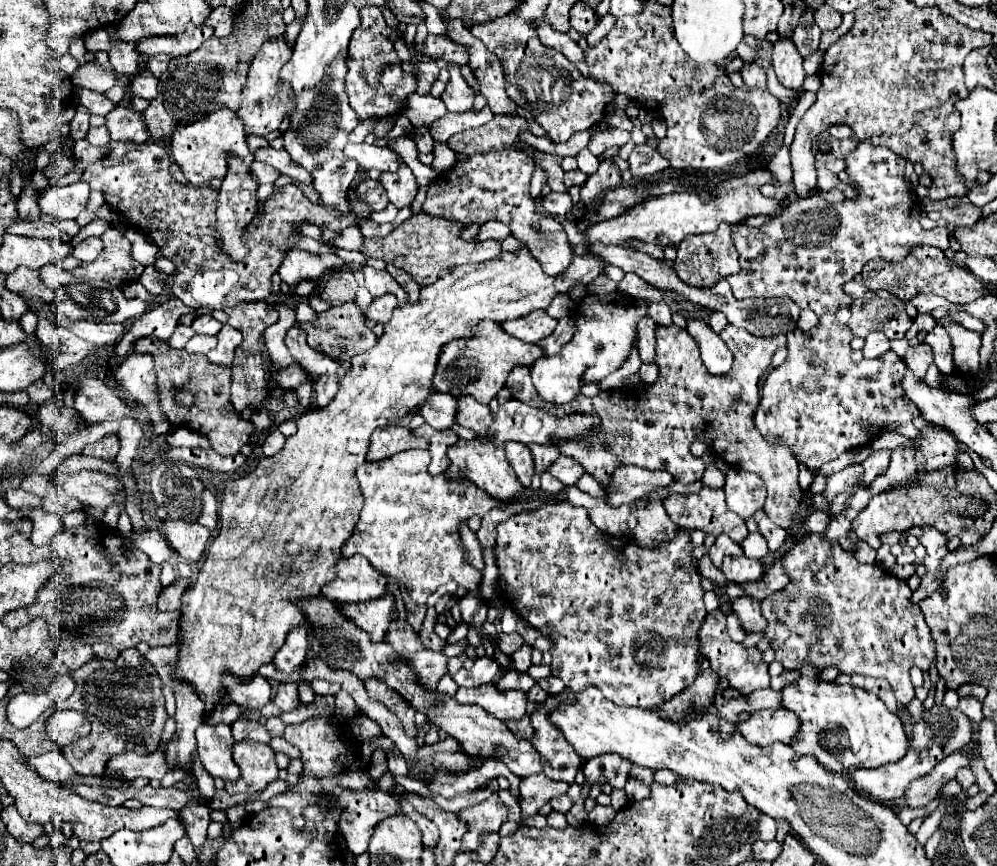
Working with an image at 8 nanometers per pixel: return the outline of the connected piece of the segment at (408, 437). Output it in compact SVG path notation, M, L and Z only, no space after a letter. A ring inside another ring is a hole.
M385 426L371 434L371 444L367 452L367 460L385 460L397 452L411 450L411 448L427 448L427 440L415 438L409 428L403 426Z

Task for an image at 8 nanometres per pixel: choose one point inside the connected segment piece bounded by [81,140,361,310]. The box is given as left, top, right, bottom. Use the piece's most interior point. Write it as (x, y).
(135, 180)

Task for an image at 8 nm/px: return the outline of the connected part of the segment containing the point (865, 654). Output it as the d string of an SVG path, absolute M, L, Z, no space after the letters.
M807 534L807 538L805 538L801 544L793 546L793 548L781 558L781 562L783 562L787 574L791 576L791 582L789 582L783 590L771 594L771 598L765 598L765 600L761 602L761 612L763 612L763 616L767 618L767 636L773 638L773 644L771 644L771 646L775 648L775 658L785 666L785 670L797 670L797 666L801 666L801 664L811 664L811 666L815 666L815 668L819 668L819 670L833 666L833 668L837 668L841 674L863 674L863 676L887 678L887 682L891 684L891 688L893 688L893 692L895 692L895 698L897 698L901 704L909 704L909 702L915 698L915 686L913 686L913 682L911 682L911 678L909 678L909 670L911 670L911 666L917 666L917 668L921 668L925 674L929 674L929 668L931 668L931 664L933 664L933 660L935 660L935 642L933 642L933 638L931 638L931 630L927 630L927 622L925 622L925 618L923 618L921 608L911 602L911 590L909 590L907 582L905 582L905 580L899 580L899 578L895 578L895 576L891 576L891 574L881 572L883 568L879 568L879 566L869 566L869 564L857 562L847 550L841 548L839 542L829 540L829 538L821 538L819 534Z

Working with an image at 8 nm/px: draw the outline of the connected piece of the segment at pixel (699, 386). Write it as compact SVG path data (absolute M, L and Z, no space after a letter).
M675 324L667 328L657 326L655 362L659 364L661 374L657 384L647 390L647 398L651 398L659 410L635 410L635 406L639 406L639 394L627 388L599 392L593 398L579 394L579 398L575 398L573 404L563 406L563 410L601 416L603 424L595 428L593 436L579 442L559 442L559 450L561 454L579 460L599 484L607 484L619 464L667 470L679 482L695 482L702 479L705 466L700 457L691 454L689 446L695 438L707 440L707 446L735 470L755 472L759 478L763 478L767 486L765 512L777 526L791 528L803 496L797 482L799 462L795 462L795 454L791 454L789 446L771 446L771 442L759 434L753 422L753 414L759 404L759 378L769 370L775 350L785 346L787 338L783 334L773 338L757 338L733 324L729 324L720 336L733 352L735 362L729 374L711 376L707 374L699 358L699 348L687 330Z

